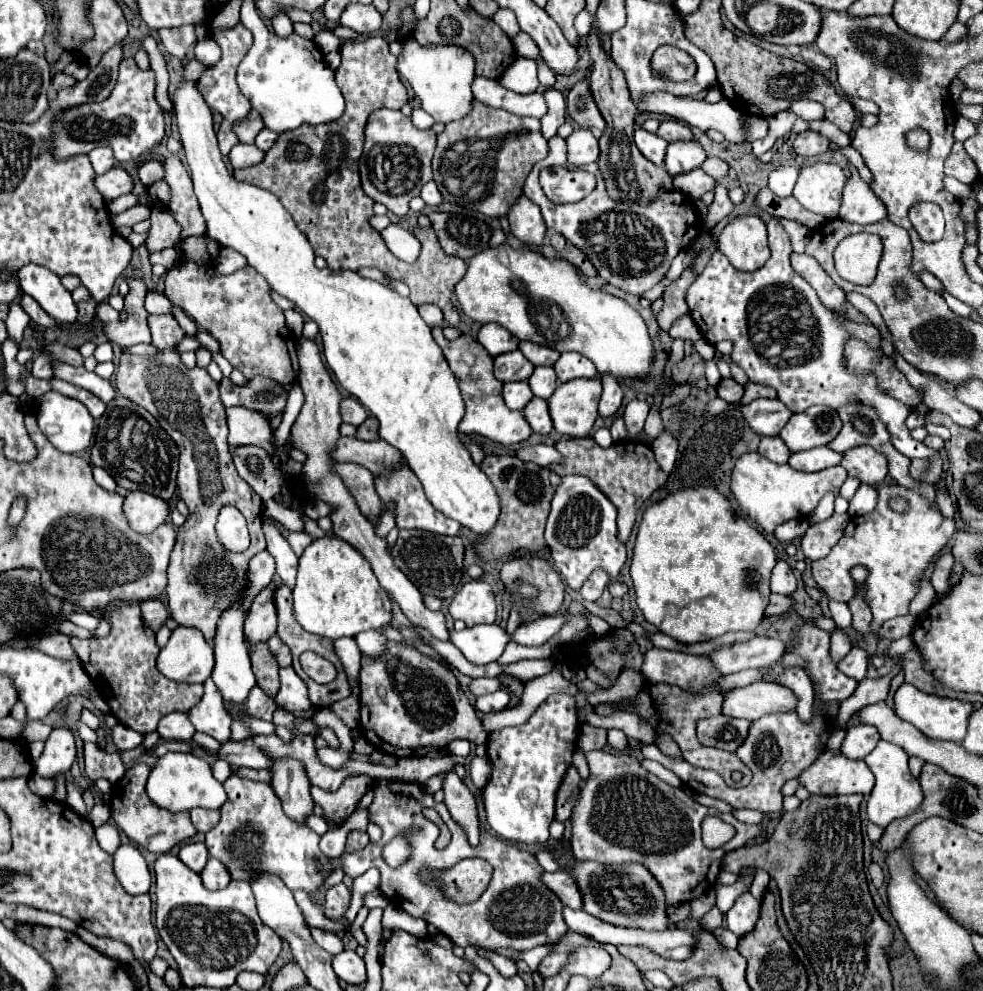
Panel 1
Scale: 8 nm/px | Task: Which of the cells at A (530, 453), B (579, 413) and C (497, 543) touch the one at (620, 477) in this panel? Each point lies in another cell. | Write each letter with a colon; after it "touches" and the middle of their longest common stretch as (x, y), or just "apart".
A: touches (559, 460)
B: touches (575, 437)
C: touches (552, 471)

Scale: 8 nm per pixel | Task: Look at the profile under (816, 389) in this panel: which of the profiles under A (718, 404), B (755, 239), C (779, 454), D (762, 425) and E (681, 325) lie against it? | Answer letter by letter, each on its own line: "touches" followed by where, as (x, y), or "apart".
A: apart
B: touches (757, 268)
C: apart
D: touches (786, 405)
E: touches (696, 325)

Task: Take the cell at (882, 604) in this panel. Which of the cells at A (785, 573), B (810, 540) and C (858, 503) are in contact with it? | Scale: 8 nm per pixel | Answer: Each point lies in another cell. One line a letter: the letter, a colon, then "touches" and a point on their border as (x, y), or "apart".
A: apart
B: touches (835, 544)
C: touches (871, 510)

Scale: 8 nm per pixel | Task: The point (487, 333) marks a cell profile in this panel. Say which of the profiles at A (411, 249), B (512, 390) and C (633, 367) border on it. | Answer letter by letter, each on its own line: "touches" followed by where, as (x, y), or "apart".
A: apart
B: apart
C: touches (504, 328)

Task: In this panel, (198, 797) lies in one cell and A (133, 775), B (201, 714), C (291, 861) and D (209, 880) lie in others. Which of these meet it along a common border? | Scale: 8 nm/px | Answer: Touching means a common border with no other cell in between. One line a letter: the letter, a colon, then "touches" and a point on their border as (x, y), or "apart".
A: touches (154, 801)
B: apart
C: touches (226, 794)
D: apart

